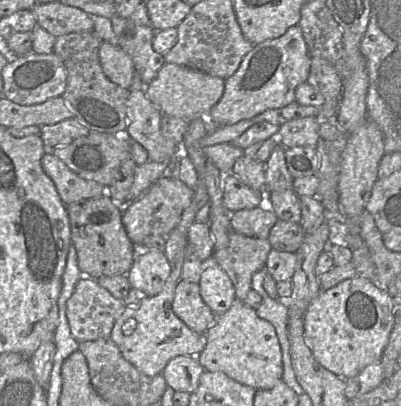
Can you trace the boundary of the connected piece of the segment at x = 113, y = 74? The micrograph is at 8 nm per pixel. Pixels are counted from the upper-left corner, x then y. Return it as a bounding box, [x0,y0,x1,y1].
[99,42,135,89]

